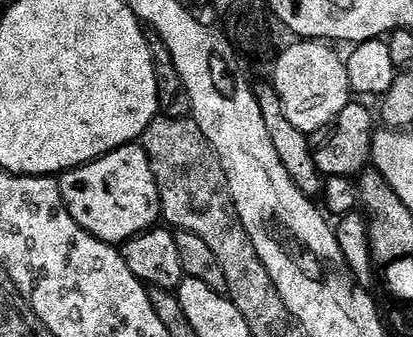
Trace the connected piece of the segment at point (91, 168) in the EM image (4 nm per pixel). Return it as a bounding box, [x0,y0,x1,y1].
[59,144,162,246]

